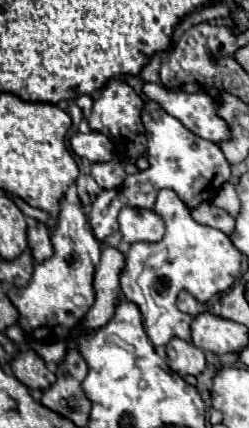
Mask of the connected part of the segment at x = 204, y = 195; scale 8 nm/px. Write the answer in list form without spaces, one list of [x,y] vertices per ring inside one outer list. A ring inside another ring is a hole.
[[[147,102],[143,108],[143,126],[147,134],[147,160],[149,168],[129,174],[119,188],[103,190],[89,212],[89,222],[97,240],[105,240],[113,232],[117,232],[117,214],[123,206],[137,206],[137,208],[153,208],[159,190],[171,188],[179,194],[179,198],[187,206],[197,206],[203,200],[211,200],[215,190],[229,180],[231,170],[229,162],[219,150],[215,142],[195,136],[187,130],[175,116],[167,114],[157,102]]]

